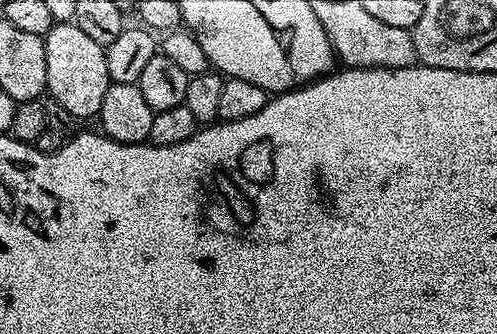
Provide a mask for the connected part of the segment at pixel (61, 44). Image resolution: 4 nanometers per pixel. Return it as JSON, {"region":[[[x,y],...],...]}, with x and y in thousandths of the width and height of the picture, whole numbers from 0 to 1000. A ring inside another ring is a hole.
{"region":[[[147,66],[111,69],[89,117],[97,186],[93,275],[113,305],[121,305],[121,317],[129,317],[137,341],[153,353],[195,350],[209,305],[209,281],[217,281],[225,249],[217,222],[211,141],[185,126],[185,114],[177,114],[177,102],[169,102],[169,90],[161,90]]]}

